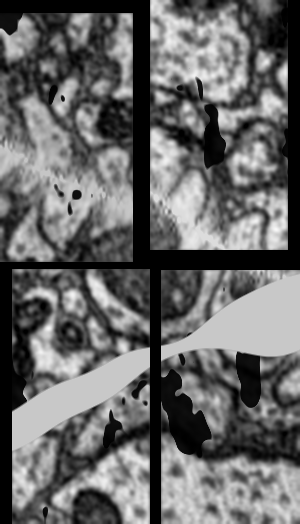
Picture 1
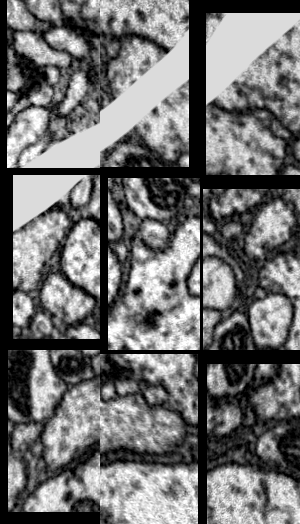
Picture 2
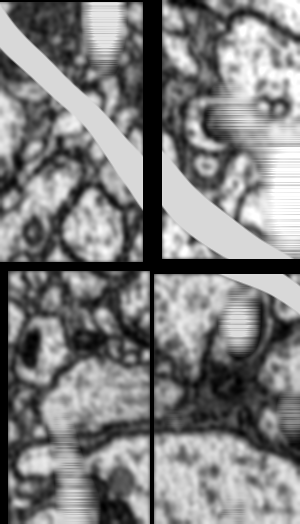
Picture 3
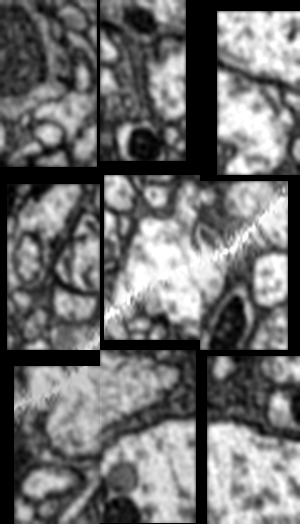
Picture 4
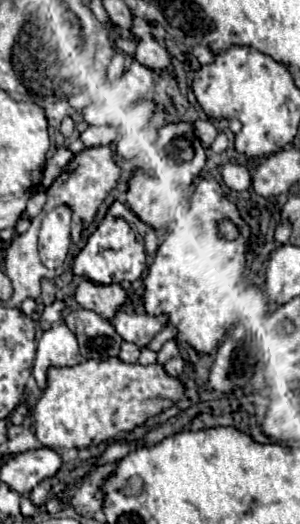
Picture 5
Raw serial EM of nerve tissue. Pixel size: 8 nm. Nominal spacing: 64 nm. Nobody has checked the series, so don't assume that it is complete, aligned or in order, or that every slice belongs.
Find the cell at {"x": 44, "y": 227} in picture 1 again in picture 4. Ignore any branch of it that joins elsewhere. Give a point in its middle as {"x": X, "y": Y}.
{"x": 91, "y": 264}

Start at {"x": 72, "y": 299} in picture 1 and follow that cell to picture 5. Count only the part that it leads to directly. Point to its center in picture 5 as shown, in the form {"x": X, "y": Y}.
{"x": 140, "y": 330}

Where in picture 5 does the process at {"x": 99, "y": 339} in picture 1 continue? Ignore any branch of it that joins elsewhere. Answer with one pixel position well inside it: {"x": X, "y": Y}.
{"x": 131, "y": 353}

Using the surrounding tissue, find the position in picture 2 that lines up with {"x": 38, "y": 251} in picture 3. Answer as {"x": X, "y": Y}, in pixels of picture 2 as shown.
{"x": 38, "y": 292}

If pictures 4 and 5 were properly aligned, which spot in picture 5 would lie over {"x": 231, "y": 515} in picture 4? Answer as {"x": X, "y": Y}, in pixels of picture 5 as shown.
{"x": 227, "y": 520}

